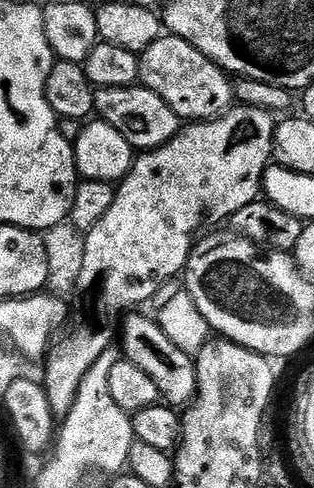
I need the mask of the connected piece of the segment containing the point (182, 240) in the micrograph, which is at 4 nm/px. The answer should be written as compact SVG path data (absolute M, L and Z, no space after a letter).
M237 104L235 107L228 110L220 118L213 121L203 121L201 123L192 123L187 127L181 128L175 137L169 139L165 145L159 145L156 149L150 149L141 152L139 156L132 162L132 169L128 176L123 181L119 182L116 194L114 195L114 203L110 203L110 211L106 211L106 215L102 215L102 219L94 226L93 229L87 230L83 234L82 252L79 254L80 274L77 275L75 284L76 309L74 305L74 324L72 329L72 341L68 341L65 345L57 344L55 348L49 352L46 358L48 366L44 369L44 378L42 384L44 386L44 394L48 397L48 402L52 408L52 416L57 419L63 419L70 415L70 409L74 405L75 396L78 395L79 387L82 386L82 381L99 356L102 355L104 349L109 344L108 336L112 333L112 325L108 321L92 321L92 305L104 317L120 317L123 318L129 311L136 311L139 305L144 305L167 281L172 281L181 276L188 268L188 257L192 253L192 247L196 244L202 231L207 225L216 225L212 227L220 227L223 221L231 222L238 211L242 211L242 207L252 204L261 196L263 177L267 171L270 162L273 160L272 155L272 140L274 139L274 131L277 127L277 122L272 121L271 112L265 109L255 109L253 105Z

